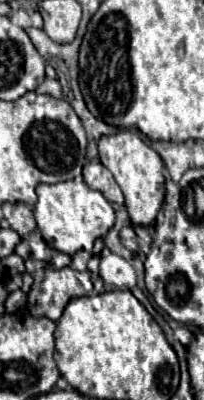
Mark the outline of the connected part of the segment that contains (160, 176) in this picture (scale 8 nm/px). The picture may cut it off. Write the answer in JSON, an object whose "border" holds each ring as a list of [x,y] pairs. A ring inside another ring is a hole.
{"border":[[[118,130],[116,134],[102,136],[98,142],[100,162],[112,172],[118,186],[124,192],[126,208],[134,224],[148,226],[154,224],[162,202],[164,202],[164,162],[162,158],[132,130]]]}

